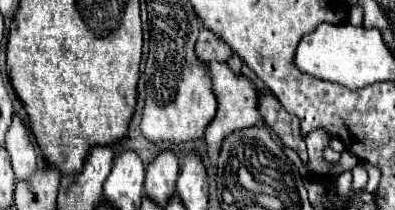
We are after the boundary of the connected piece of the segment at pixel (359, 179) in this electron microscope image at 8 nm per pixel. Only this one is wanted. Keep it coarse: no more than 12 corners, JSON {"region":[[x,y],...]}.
{"region":[[363,166],[353,170],[353,190],[363,190],[367,172]]}

